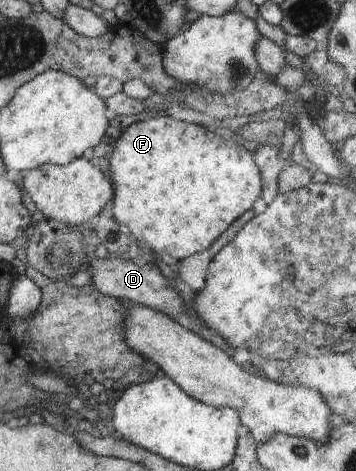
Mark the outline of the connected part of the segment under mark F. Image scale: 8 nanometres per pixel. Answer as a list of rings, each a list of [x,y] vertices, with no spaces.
[[[166,115],[131,124],[115,142],[109,158],[111,181],[114,197],[112,201],[112,216],[118,224],[125,225],[130,230],[130,238],[138,244],[142,254],[166,259],[169,262],[184,260],[190,255],[205,251],[208,247],[238,218],[249,211],[260,199],[262,185],[260,173],[251,157],[252,153],[238,145],[232,138],[217,137],[208,129],[198,125],[176,121]]]

